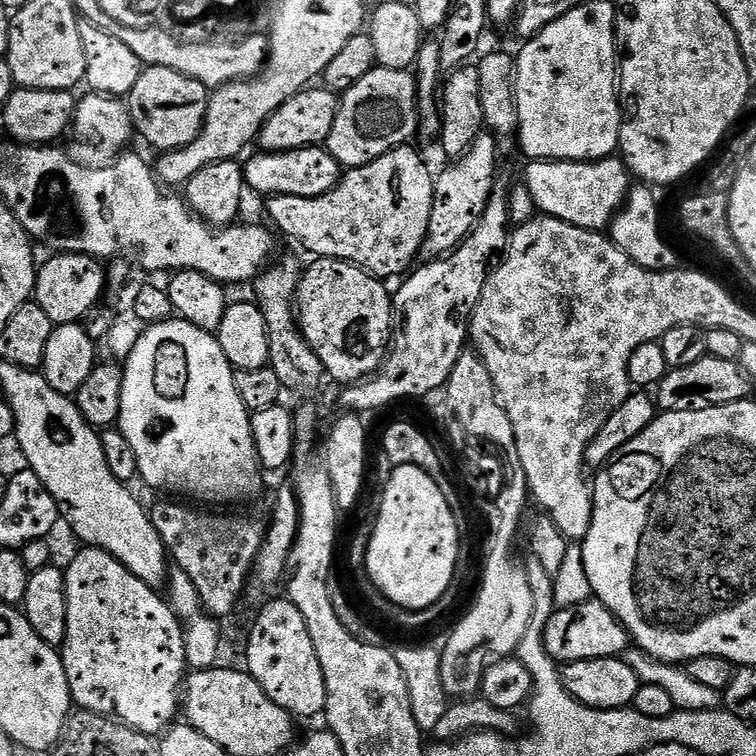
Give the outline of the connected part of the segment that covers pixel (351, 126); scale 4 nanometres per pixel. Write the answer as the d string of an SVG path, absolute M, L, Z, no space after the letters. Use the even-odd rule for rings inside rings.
M372 68L366 78L354 82L348 91L340 96L340 109L334 118L334 126L326 141L326 151L340 164L341 169L357 168L374 162L374 158L382 158L395 148L403 148L408 140L418 132L420 111L416 109L416 77L405 69Z

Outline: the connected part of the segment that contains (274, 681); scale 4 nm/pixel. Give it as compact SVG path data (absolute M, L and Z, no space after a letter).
M286 598L270 601L252 624L244 656L248 659L248 675L254 677L258 686L262 686L267 696L282 706L282 710L294 718L321 715L324 712L326 682L314 642L310 642L310 630L306 630L306 621L302 614L298 614L298 606Z

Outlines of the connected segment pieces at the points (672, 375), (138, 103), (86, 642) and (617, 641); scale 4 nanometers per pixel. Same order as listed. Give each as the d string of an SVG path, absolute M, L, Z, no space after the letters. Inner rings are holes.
M707 355L698 358L698 362L691 366L674 368L666 373L654 389L654 399L661 413L689 412L723 404L739 404L749 399L748 391L753 391L753 388L737 361Z
M145 67L134 90L126 97L133 129L148 144L160 148L161 153L173 152L198 138L204 125L210 89L202 82L168 68Z
M87 546L79 550L81 552L66 564L64 573L66 638L62 659L73 705L86 712L113 717L121 724L155 737L177 719L182 708L182 689L189 671L183 623L157 589L130 574L130 570L108 552Z
M591 598L586 601L578 602L577 605L568 607L557 607L553 611L552 617L542 626L544 634L544 645L551 654L553 660L561 665L579 660L593 660L594 658L617 658L623 657L624 651L630 647L630 637L622 626L622 622L598 599Z

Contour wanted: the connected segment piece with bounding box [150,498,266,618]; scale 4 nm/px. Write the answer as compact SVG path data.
M164 498L161 504L151 505L150 515L164 547L168 549L171 563L179 571L184 572L190 582L194 582L194 590L198 590L200 602L205 612L213 618L228 616L236 608L240 600L240 591L244 584L249 583L252 574L252 564L256 561L256 552L264 540L266 531L263 523L251 520L248 516L215 516L212 512L199 512L196 508L187 508L184 504L175 504L175 499Z

